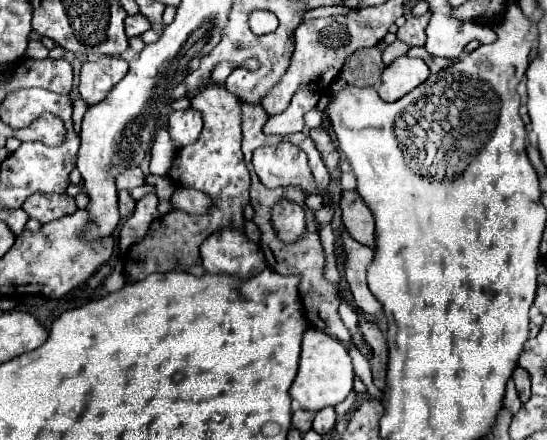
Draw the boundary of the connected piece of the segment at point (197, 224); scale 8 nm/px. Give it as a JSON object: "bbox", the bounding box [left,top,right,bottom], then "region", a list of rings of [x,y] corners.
{"bbox":[125,84,249,280],"region":[[[209,84],[209,88],[201,88],[193,98],[191,98],[191,106],[195,110],[199,110],[203,114],[205,126],[201,130],[201,136],[195,144],[181,148],[175,158],[173,164],[169,168],[169,178],[173,182],[173,186],[183,186],[183,188],[195,188],[201,190],[203,194],[207,194],[211,198],[211,208],[205,214],[193,216],[189,212],[183,210],[171,210],[169,214],[157,218],[151,224],[151,230],[147,232],[145,240],[137,246],[131,248],[131,252],[127,254],[127,264],[125,264],[125,272],[129,278],[133,280],[143,280],[147,274],[153,272],[167,272],[173,270],[175,262],[179,260],[179,264],[183,266],[193,266],[199,264],[199,246],[201,242],[211,234],[217,232],[221,228],[243,228],[243,206],[249,202],[249,172],[245,168],[243,162],[243,152],[241,152],[241,108],[239,108],[239,98],[233,96],[231,92],[227,92],[223,86],[219,84]]]}

